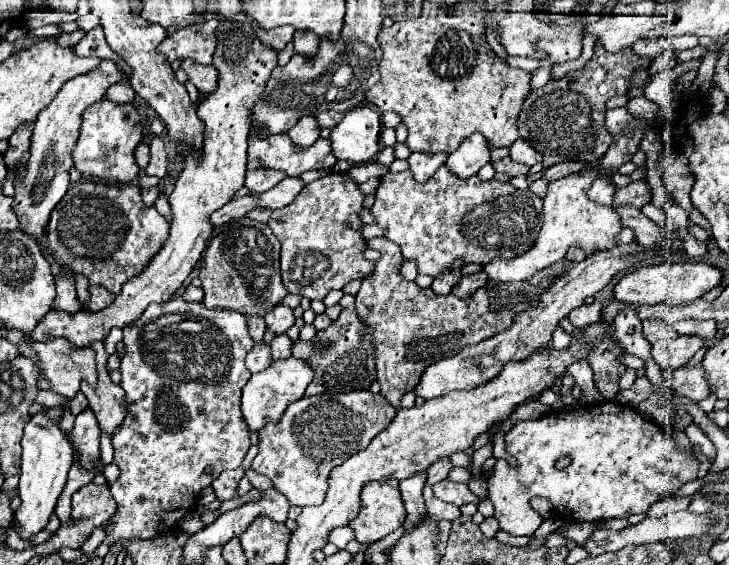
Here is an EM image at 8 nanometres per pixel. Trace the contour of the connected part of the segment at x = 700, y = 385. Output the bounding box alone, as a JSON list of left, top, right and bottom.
[674,365,710,401]

